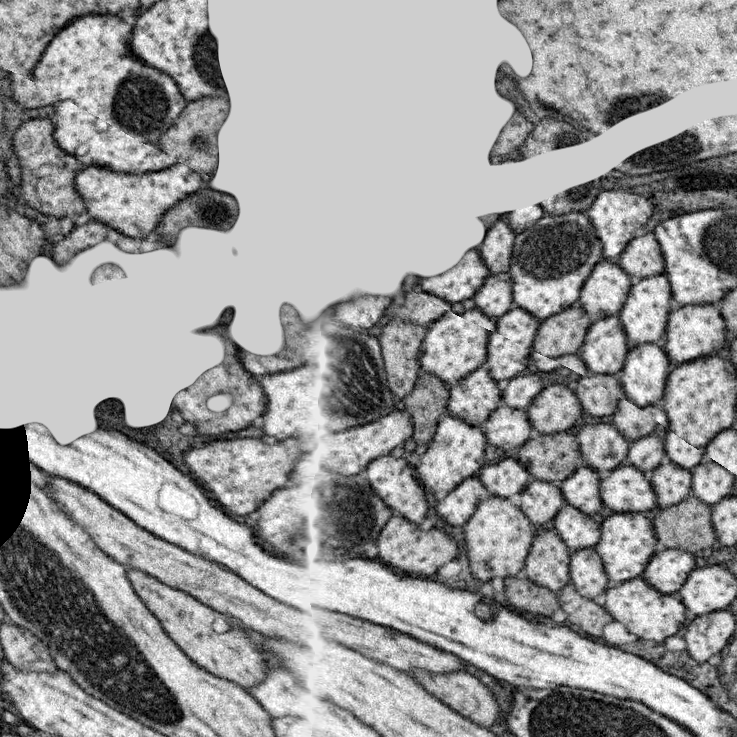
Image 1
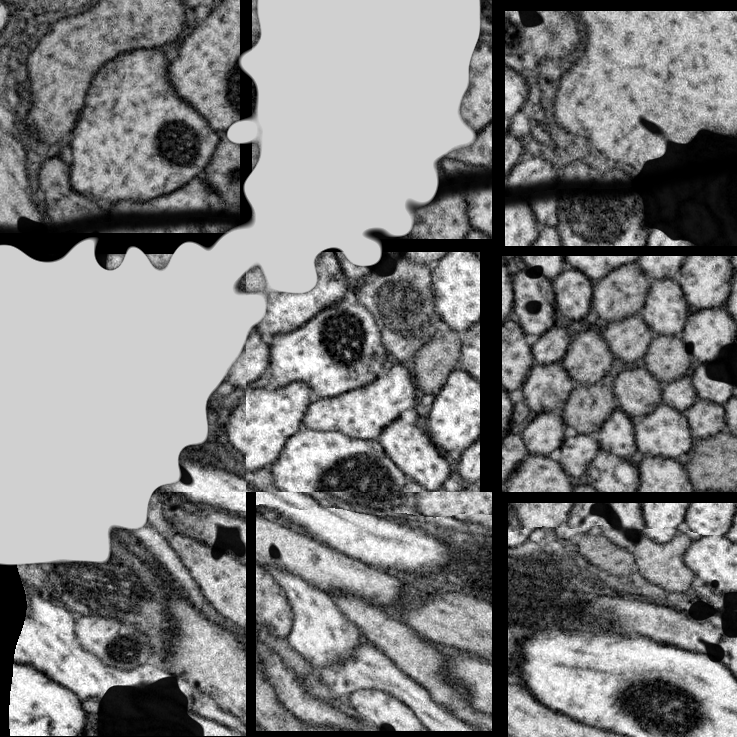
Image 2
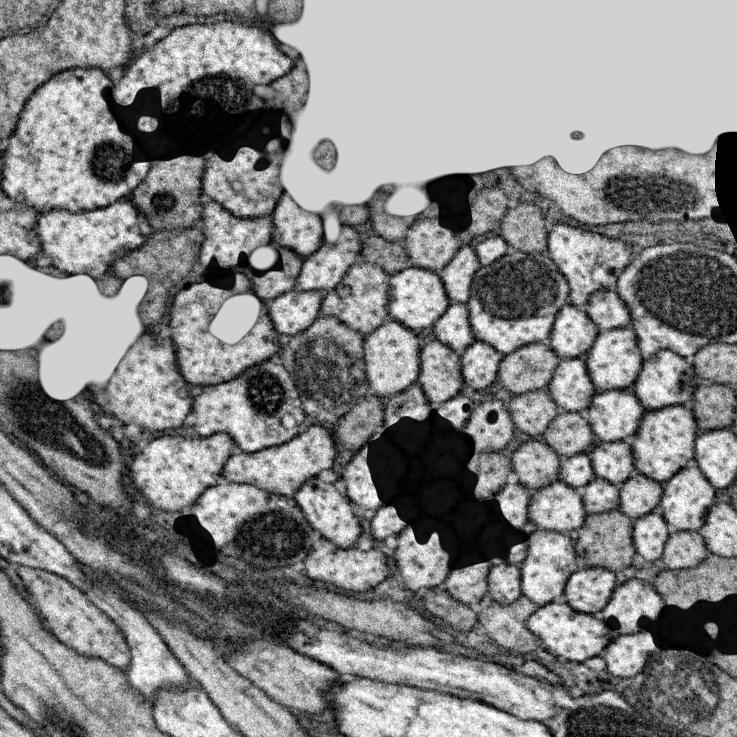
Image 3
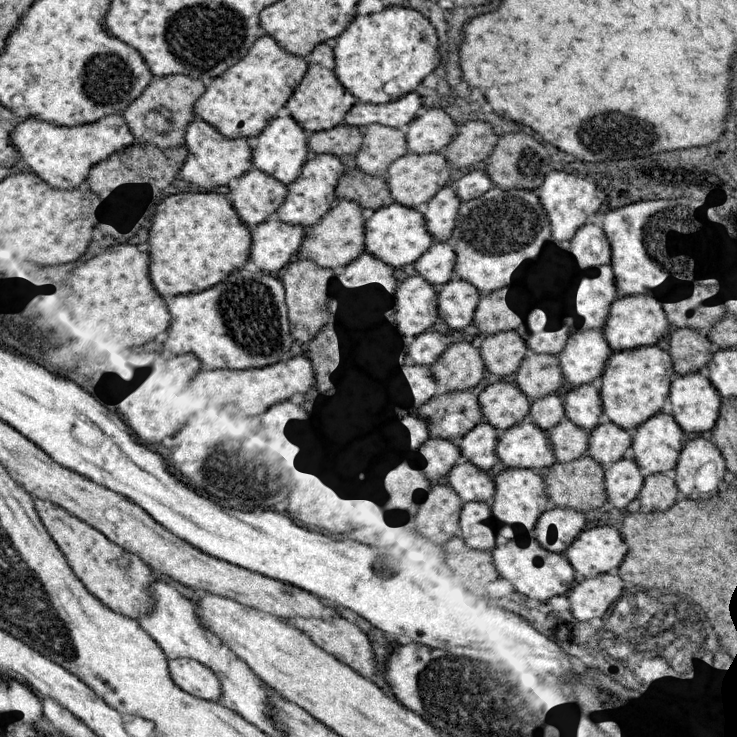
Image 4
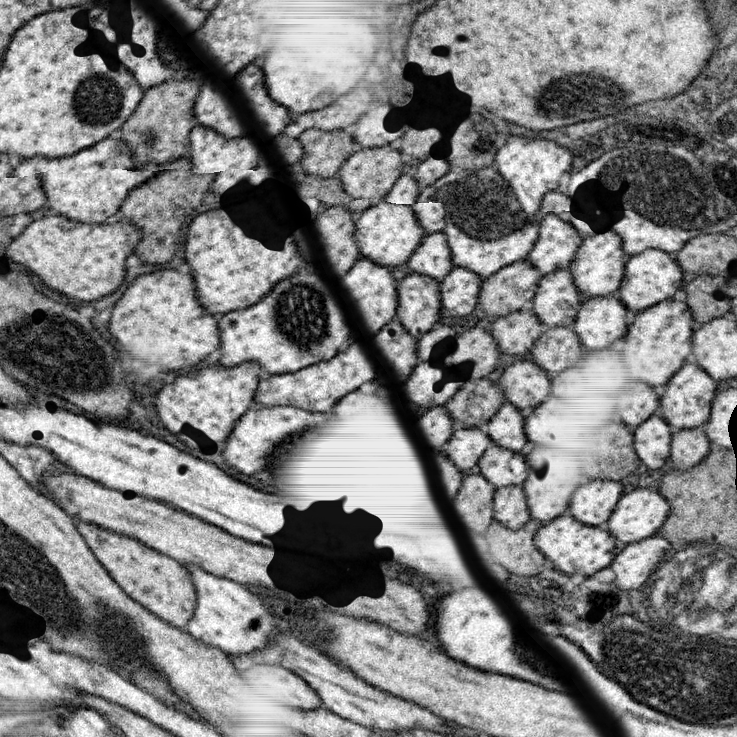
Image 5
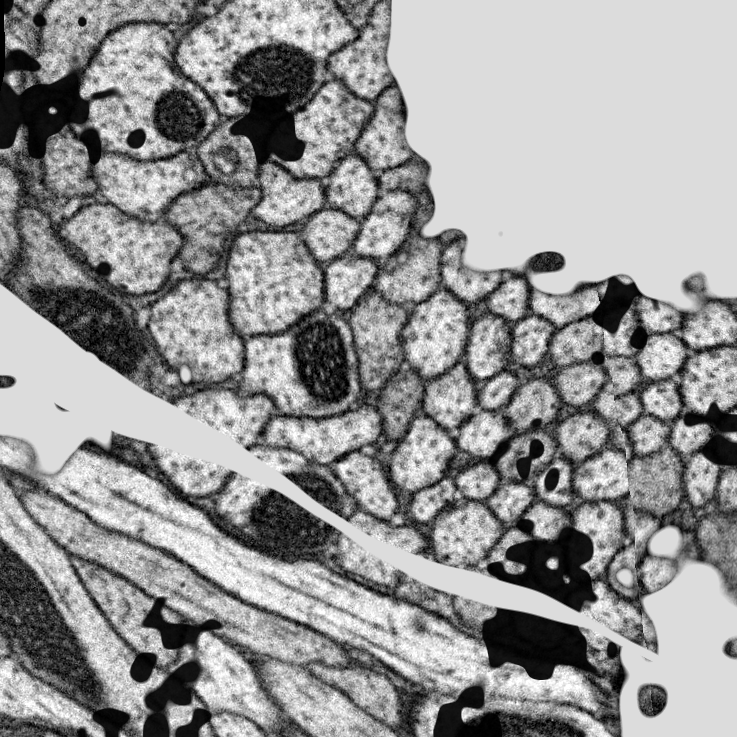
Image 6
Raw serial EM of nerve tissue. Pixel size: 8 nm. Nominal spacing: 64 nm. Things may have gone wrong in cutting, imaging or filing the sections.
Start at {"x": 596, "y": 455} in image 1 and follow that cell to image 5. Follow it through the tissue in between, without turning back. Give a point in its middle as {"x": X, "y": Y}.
{"x": 526, "y": 385}

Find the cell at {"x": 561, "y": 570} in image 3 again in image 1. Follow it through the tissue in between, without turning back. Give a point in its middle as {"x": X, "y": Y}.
{"x": 628, "y": 540}

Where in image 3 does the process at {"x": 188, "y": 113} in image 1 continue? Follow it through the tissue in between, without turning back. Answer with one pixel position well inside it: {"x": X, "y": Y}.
{"x": 171, "y": 197}

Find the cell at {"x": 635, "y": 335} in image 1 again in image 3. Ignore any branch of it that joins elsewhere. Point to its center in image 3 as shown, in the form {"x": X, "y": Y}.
{"x": 613, "y": 363}

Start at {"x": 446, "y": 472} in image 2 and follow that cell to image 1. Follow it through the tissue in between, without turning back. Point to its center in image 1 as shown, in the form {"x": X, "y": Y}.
{"x": 392, "y": 479}

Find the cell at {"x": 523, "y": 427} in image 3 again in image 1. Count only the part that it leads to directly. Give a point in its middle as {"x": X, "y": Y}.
{"x": 598, "y": 394}

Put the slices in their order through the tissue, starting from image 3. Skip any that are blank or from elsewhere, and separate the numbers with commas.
3, 2, 5, 6, 4, 1

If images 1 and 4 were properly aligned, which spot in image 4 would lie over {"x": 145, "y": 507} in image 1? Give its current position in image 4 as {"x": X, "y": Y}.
{"x": 55, "y": 436}

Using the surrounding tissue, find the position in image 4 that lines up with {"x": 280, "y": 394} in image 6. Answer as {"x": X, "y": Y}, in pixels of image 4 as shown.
{"x": 214, "y": 349}

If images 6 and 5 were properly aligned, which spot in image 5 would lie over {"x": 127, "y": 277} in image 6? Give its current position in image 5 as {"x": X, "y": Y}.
{"x": 75, "y": 289}

